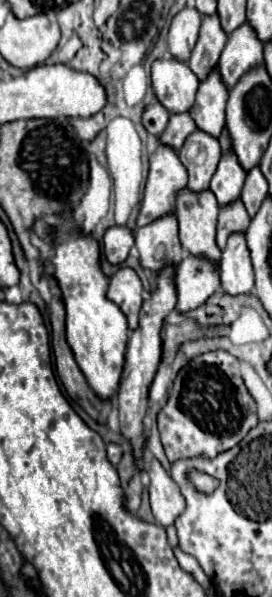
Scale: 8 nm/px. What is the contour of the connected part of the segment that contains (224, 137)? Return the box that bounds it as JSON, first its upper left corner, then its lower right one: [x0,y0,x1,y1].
[210,127,246,205]

